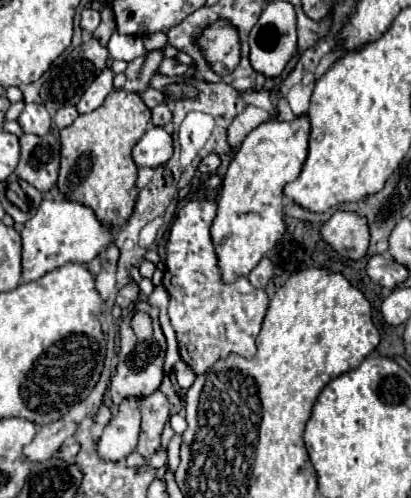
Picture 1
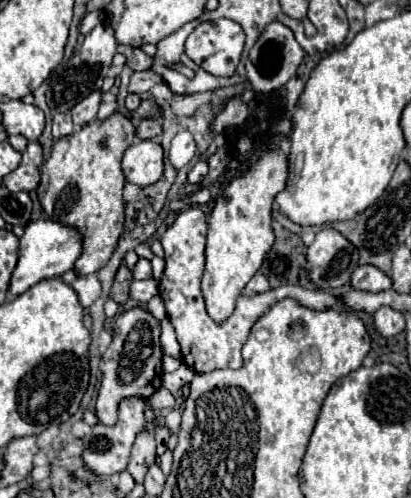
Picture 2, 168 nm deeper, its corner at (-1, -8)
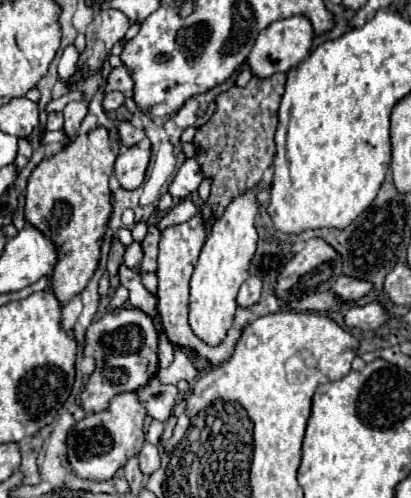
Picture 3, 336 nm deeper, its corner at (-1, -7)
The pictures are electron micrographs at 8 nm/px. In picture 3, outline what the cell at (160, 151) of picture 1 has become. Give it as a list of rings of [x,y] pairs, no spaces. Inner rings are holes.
[[[129,147],[119,153],[115,161],[115,177],[119,179],[121,187],[137,189],[143,185],[149,157],[151,157],[151,151],[139,149],[139,147]]]

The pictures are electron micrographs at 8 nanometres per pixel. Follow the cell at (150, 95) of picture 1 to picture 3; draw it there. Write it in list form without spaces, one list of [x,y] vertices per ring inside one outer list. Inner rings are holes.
[[[111,91],[111,93],[105,93],[105,99],[103,99],[103,109],[105,111],[115,111],[117,107],[123,105],[123,95],[119,91]]]

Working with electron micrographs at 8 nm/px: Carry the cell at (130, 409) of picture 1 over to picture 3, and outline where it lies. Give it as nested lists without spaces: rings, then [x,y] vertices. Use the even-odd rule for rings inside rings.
[[[121,393],[115,395],[105,411],[95,415],[87,415],[85,419],[77,421],[69,435],[67,435],[67,459],[73,473],[79,479],[89,481],[107,481],[115,475],[119,467],[127,463],[127,459],[135,457],[145,443],[143,435],[143,419],[147,411],[137,401],[135,393]]]

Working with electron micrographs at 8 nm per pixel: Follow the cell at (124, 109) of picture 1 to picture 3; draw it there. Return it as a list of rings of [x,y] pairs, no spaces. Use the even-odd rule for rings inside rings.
[[[99,127],[87,135],[79,135],[53,157],[41,161],[25,189],[25,219],[37,227],[57,249],[57,263],[51,271],[51,291],[59,305],[77,297],[99,263],[99,249],[105,227],[111,217],[109,177],[119,155],[119,143],[111,141],[107,129]]]

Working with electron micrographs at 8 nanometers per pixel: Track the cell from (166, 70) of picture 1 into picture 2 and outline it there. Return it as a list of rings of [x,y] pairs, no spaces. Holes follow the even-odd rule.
[[[145,70],[145,72],[135,72],[131,76],[131,86],[129,92],[133,94],[143,94],[147,90],[151,90],[155,84],[161,84],[161,76],[157,76],[153,70]]]

